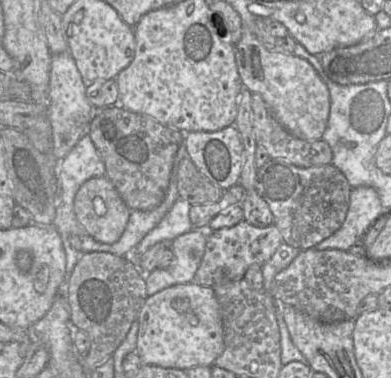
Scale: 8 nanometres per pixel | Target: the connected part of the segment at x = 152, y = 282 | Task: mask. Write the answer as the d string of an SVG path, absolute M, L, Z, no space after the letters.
M193 228L170 243L175 261L168 268L155 268L145 274L147 295L151 296L165 288L193 282L202 261L208 229Z

